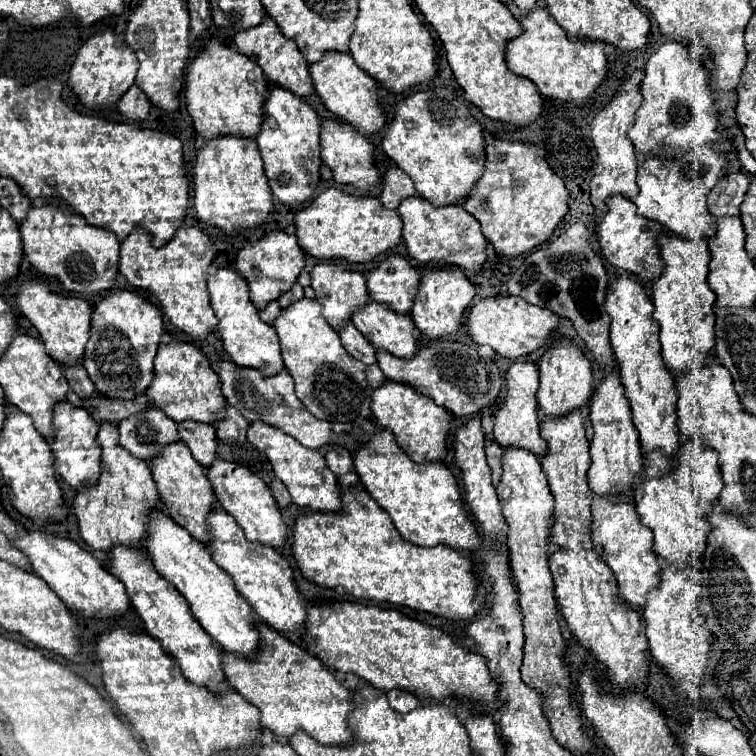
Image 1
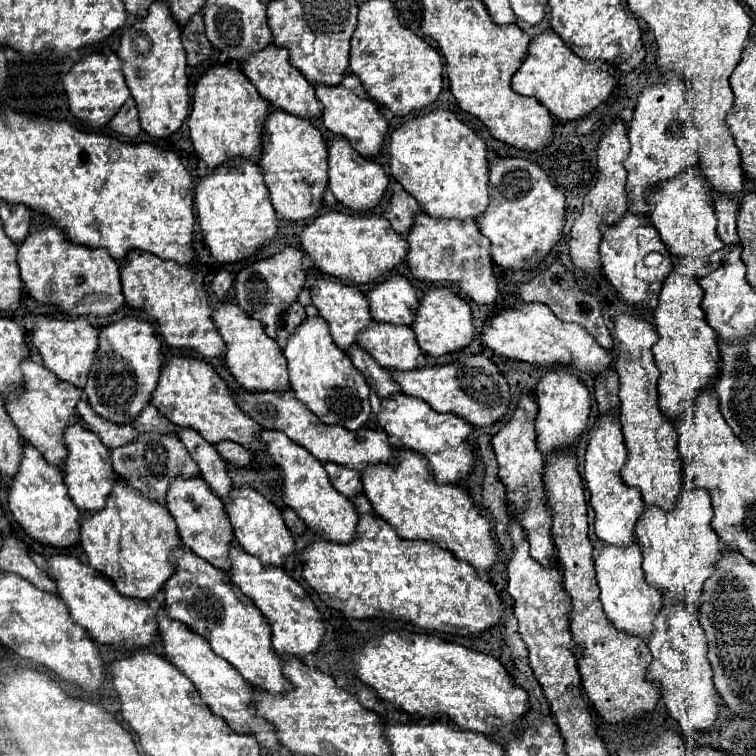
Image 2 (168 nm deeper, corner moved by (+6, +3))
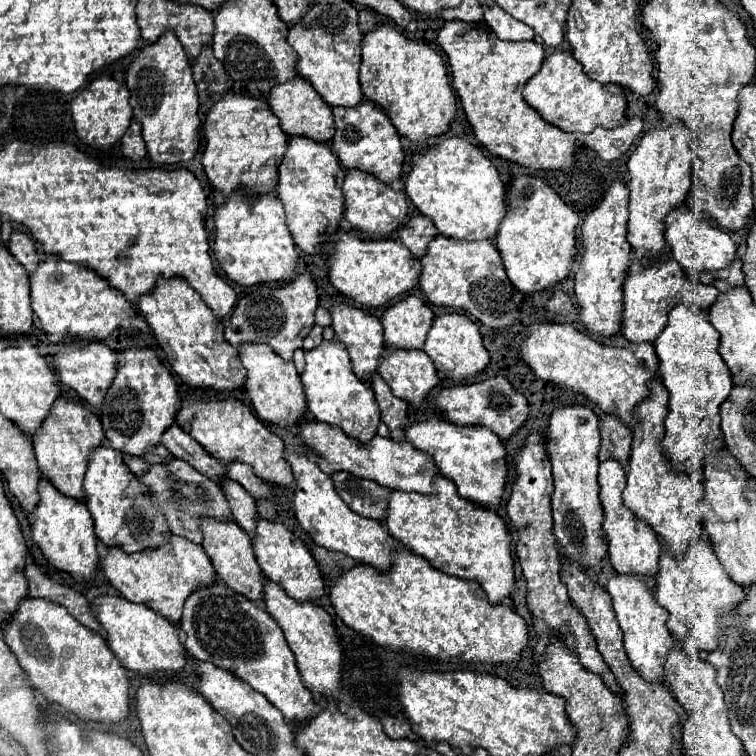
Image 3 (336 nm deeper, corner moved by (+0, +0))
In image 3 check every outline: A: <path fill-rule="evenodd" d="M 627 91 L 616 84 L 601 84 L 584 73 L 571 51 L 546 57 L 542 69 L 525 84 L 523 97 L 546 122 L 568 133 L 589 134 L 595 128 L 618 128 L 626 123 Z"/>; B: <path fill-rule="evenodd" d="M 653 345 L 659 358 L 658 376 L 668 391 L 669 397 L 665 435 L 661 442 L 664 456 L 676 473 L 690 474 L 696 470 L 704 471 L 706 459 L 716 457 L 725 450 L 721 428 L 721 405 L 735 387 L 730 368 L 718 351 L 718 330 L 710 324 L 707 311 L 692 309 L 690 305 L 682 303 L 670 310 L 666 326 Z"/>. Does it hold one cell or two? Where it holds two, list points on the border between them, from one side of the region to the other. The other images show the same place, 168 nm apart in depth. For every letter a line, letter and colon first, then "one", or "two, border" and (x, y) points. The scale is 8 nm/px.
A: one
B: one

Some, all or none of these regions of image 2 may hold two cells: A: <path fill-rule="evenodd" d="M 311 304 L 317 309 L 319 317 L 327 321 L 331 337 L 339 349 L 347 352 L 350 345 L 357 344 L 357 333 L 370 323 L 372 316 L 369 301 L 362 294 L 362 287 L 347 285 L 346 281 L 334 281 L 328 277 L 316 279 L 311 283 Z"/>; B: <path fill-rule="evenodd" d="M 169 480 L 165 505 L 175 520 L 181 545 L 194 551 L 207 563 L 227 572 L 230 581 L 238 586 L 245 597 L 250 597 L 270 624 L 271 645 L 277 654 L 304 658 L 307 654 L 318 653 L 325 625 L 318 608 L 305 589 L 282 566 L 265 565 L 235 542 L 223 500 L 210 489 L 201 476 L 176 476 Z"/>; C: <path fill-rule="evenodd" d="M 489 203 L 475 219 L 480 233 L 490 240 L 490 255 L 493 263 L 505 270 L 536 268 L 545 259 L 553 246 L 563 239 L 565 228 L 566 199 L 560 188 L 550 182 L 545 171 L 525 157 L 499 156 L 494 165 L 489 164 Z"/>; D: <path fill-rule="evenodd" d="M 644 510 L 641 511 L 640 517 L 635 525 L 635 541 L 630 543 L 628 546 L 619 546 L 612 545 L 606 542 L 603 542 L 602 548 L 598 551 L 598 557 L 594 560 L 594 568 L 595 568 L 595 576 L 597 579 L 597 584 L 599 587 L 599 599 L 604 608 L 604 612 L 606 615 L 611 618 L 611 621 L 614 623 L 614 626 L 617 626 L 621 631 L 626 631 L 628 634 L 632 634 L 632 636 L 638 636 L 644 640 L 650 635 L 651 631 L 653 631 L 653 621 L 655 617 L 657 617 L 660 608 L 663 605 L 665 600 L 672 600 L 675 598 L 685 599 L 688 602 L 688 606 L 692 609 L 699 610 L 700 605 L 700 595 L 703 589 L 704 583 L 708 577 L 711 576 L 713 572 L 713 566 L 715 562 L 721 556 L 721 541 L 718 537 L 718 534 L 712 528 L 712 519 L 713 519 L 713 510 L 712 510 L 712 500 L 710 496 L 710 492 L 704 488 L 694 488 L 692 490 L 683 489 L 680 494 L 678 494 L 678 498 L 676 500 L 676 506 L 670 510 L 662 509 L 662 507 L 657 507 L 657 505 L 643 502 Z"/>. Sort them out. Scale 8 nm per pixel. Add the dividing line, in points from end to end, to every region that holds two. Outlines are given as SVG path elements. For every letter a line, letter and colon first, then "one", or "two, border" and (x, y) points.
A: one
B: two, border (234, 542), (228, 546), (229, 566), (227, 572)
C: one
D: two, border (636, 539), (640, 546), (644, 578), (662, 593), (664, 600)

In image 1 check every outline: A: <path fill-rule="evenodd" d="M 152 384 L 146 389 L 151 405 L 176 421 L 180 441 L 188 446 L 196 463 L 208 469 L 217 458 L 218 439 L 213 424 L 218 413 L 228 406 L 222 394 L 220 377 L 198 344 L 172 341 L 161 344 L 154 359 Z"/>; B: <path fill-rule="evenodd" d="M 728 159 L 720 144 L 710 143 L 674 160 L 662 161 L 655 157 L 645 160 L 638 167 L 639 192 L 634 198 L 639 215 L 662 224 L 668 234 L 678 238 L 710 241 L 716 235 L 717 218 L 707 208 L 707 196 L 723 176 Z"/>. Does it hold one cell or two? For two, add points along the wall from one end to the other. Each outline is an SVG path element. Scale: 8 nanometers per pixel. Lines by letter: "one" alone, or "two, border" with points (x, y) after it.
A: two, border (212, 424), (185, 419), (178, 425)
B: one

